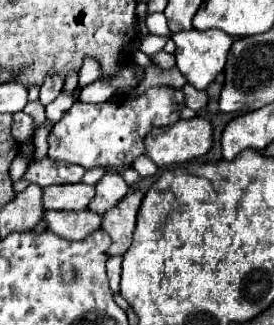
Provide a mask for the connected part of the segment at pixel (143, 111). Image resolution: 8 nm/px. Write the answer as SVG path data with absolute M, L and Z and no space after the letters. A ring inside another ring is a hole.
M151 87L137 99L125 99L121 103L107 101L89 105L75 101L73 107L49 133L49 157L65 163L77 163L85 169L103 165L107 169L123 171L143 155L143 139L153 127L163 127L179 121L179 113L185 107L183 95L171 87Z

